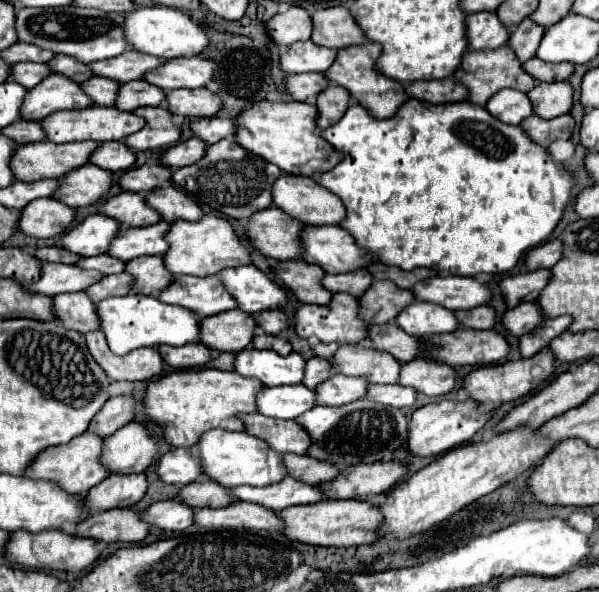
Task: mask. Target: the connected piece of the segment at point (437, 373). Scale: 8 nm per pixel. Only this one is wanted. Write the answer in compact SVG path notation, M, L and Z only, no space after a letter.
M413 359L403 365L399 383L429 397L439 397L453 391L457 383L457 369L449 365L435 365L435 361Z

